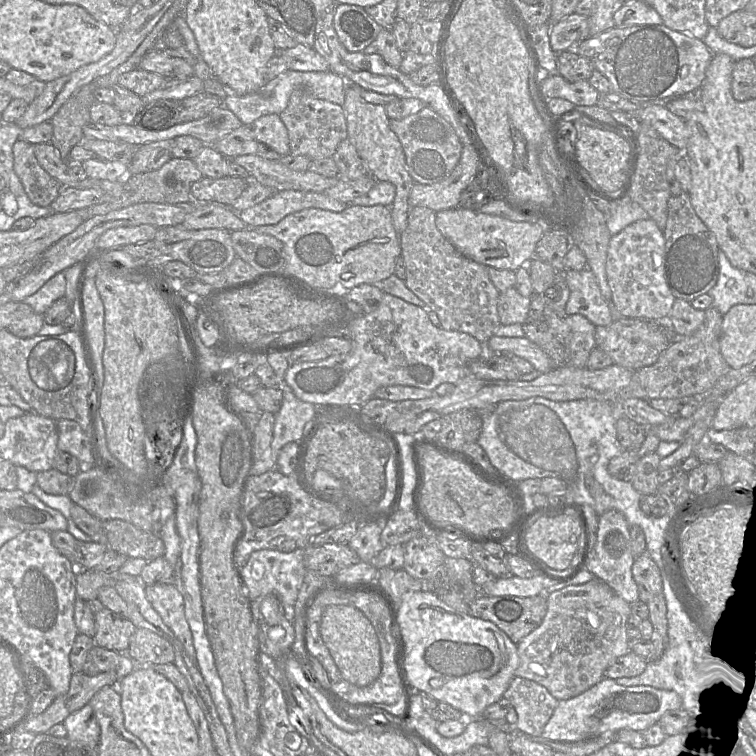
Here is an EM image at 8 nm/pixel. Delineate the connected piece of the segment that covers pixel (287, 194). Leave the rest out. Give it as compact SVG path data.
M284 190L275 191L263 202L238 214L248 225L264 226L275 225L287 215L308 208L341 212L349 205L327 196L324 192Z

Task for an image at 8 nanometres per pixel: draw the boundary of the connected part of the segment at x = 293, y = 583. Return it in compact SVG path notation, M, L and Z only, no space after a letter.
M299 548L289 553L270 549L253 552L247 564L239 571L239 577L244 581L249 593L249 601L256 600L260 605L266 595L276 595L284 617L294 625L295 603L306 573L305 551L305 548Z

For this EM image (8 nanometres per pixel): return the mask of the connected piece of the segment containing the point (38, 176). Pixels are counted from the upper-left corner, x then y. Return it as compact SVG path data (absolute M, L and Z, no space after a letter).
M18 139L13 146L13 157L14 172L30 201L40 207L49 207L62 186L41 167L34 154L34 145Z

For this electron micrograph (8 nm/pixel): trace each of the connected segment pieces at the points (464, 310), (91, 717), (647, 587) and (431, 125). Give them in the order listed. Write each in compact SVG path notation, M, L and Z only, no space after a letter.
M425 206L412 208L407 228L400 235L400 246L406 266L407 287L437 313L441 327L448 331L468 333L482 344L486 344L501 325L498 314L500 292L490 279L489 267L462 255L438 230L436 212Z
M89 703L72 712L63 723L66 727L68 738L89 746L98 746L100 726Z
M647 550L635 559L633 578L639 591L639 600L648 603L663 591L661 570Z
M428 106L403 119L390 119L390 127L402 145L408 172L415 183L434 184L442 181L460 160L463 144L454 128Z

